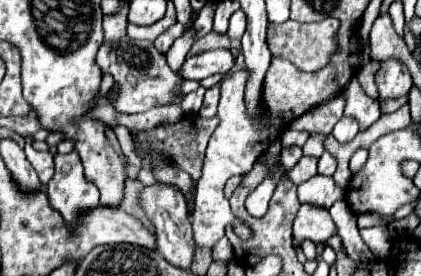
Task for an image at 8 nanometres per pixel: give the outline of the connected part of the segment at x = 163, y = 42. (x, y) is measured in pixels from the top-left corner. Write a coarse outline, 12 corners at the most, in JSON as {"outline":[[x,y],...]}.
{"outline":[[174,23],[154,41],[166,53],[182,33],[184,25]]}

